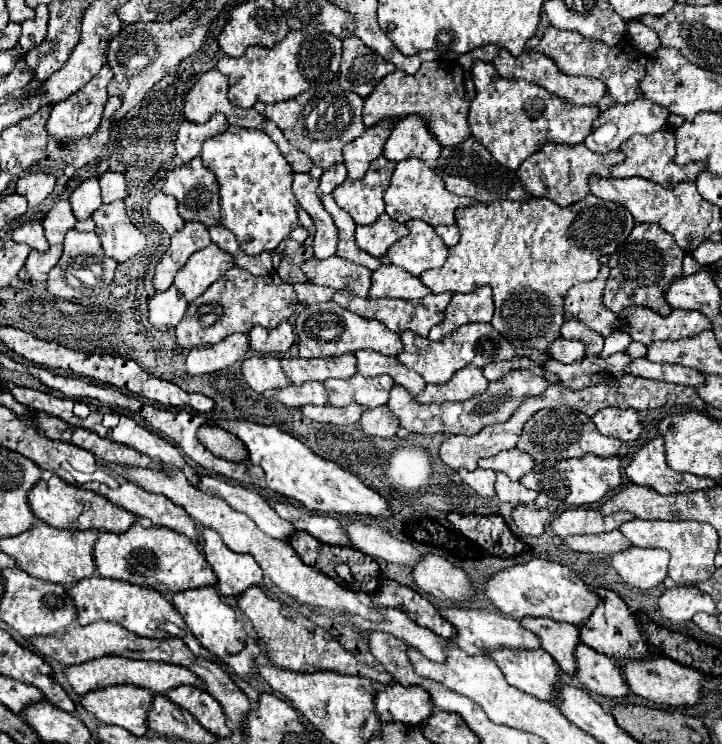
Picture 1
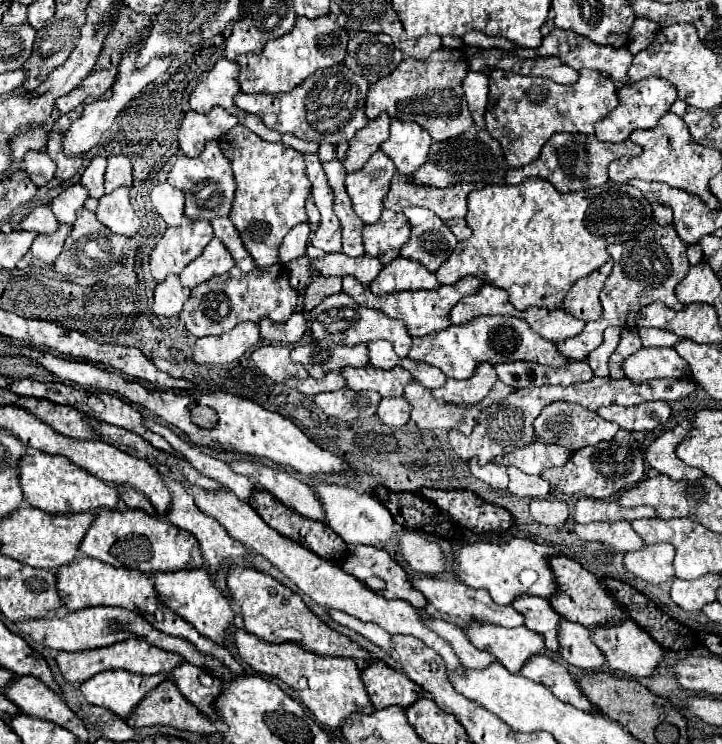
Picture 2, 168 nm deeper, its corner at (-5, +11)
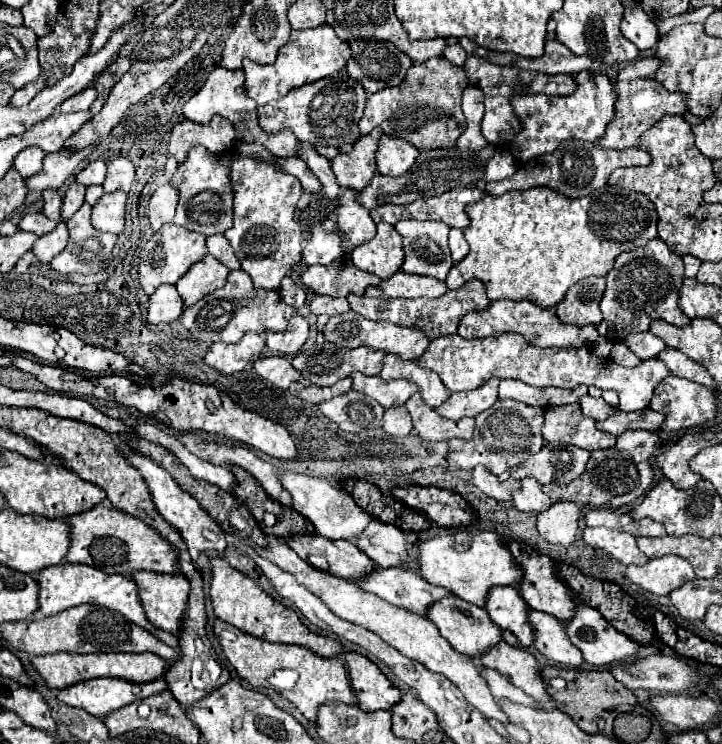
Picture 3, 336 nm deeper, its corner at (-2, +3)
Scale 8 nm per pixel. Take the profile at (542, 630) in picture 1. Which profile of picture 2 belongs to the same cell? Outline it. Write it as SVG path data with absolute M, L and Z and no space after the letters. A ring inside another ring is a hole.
M518 597L512 605L518 613L522 613L526 617L524 625L528 629L544 635L546 649L552 653L560 653L558 625L560 625L562 617L554 611L554 607L540 597Z

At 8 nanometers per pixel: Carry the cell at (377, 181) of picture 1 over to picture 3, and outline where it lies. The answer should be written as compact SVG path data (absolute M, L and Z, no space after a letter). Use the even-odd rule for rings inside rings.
M349 189L341 195L341 207L337 209L337 231L345 233L345 249L343 253L349 255L355 247L363 245L365 241L371 241L375 235L375 221L371 219L369 211L355 201L357 191Z

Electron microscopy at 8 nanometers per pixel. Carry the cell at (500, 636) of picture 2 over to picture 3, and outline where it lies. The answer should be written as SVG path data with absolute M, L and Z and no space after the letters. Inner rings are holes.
M453 595L435 601L427 609L425 617L437 625L437 629L451 643L453 649L457 649L459 653L465 653L469 657L479 657L481 653L485 653L485 649L489 649L497 641L501 641L501 629L497 629L497 625L493 625L493 621L489 621L485 609L481 609L473 603L465 603Z

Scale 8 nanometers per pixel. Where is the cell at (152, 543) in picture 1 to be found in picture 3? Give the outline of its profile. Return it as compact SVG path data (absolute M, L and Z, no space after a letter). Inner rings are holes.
M101 503L85 513L77 513L65 523L71 527L71 545L67 551L69 563L85 563L105 573L131 575L131 571L147 569L157 573L177 573L177 551L149 525L117 509L107 509Z

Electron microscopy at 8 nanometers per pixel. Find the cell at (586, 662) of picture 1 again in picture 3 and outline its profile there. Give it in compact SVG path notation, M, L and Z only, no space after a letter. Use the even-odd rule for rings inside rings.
M529 609L529 623L535 631L533 647L545 657L553 659L553 663L561 663L565 667L579 667L583 663L581 651L571 645L565 637L565 629L561 629L561 621L553 615Z

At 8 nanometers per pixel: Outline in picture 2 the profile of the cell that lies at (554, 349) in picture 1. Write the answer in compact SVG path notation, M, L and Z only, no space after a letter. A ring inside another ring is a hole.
M652 221L644 229L644 233L638 235L636 239L622 243L622 245L610 245L608 253L614 261L614 269L606 277L606 283L600 291L604 317L600 317L600 321L586 323L584 331L578 333L576 337L558 341L556 347L562 351L562 355L568 359L586 359L588 353L594 351L602 343L602 333L606 327L610 327L610 325L618 325L618 327L626 327L626 329L636 327L636 313L640 311L640 307L650 305L654 301L660 301L674 311L682 311L684 305L676 299L674 287L686 277L686 273L690 269L686 249L688 247L674 233L674 227L660 225L658 221Z

